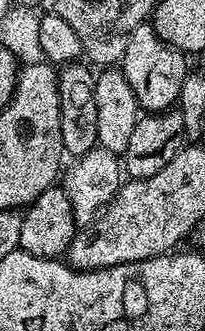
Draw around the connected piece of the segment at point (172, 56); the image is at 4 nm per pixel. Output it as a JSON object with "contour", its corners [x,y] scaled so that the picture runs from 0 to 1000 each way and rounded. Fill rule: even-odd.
{"contour":[[[702,66],[644,91],[610,121],[590,215],[615,224],[620,242],[649,260],[659,293],[678,299],[683,329],[771,344],[829,329],[849,317],[834,311],[878,299],[893,251],[922,221],[912,181],[917,172],[868,145],[815,133],[732,69]]]}

